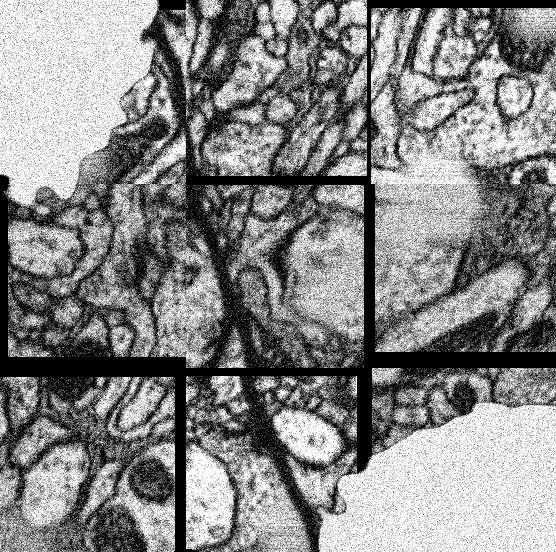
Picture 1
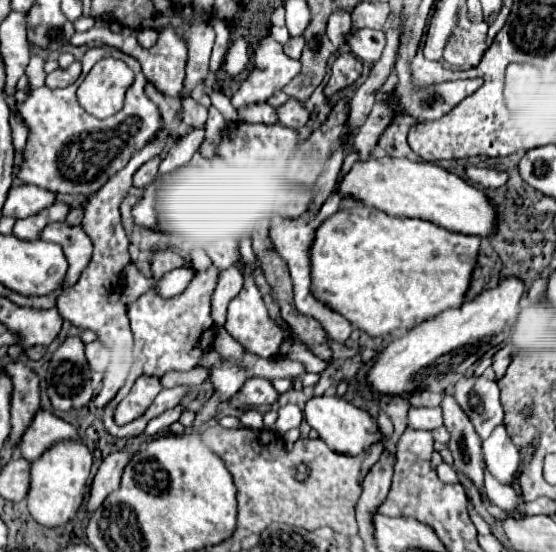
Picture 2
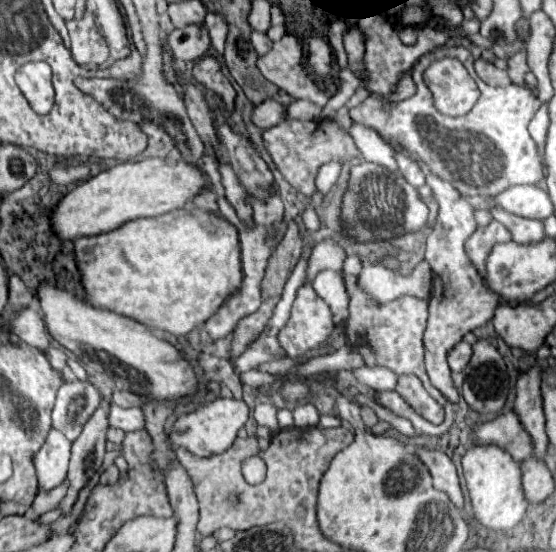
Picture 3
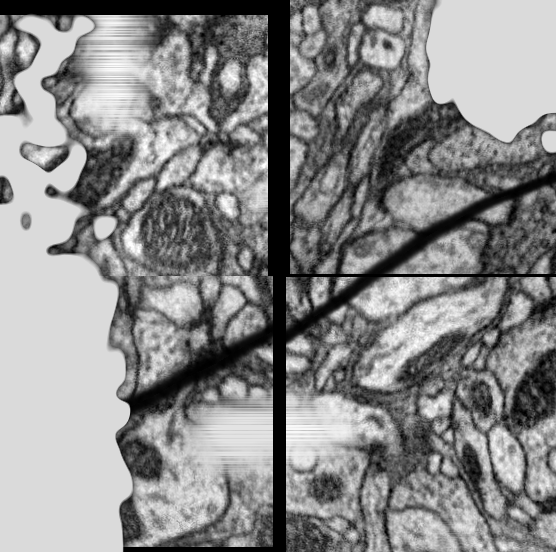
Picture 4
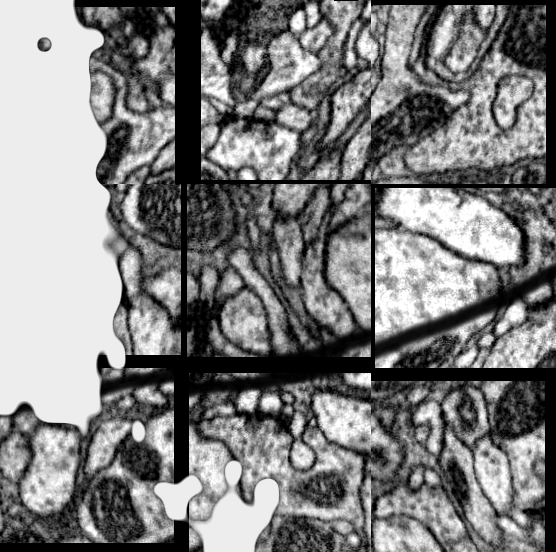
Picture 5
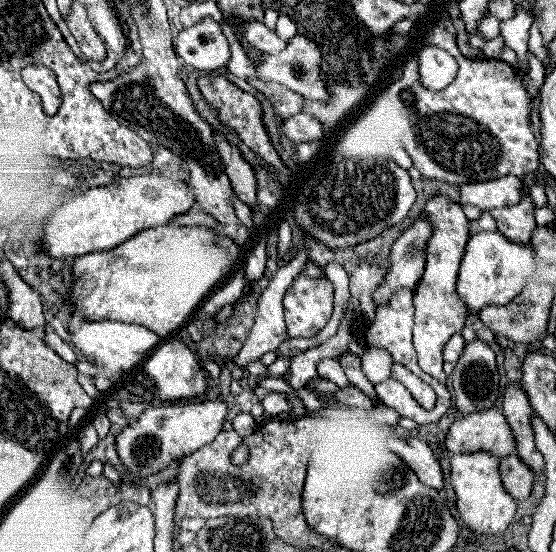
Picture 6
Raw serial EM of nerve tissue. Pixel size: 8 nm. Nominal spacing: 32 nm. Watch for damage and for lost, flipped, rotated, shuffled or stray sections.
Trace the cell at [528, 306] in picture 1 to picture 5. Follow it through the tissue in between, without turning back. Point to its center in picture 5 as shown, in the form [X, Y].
[517, 311]

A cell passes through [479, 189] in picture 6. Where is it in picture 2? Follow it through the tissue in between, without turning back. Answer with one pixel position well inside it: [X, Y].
[26, 201]

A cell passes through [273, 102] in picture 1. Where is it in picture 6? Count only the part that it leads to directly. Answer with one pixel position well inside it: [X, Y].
[302, 126]

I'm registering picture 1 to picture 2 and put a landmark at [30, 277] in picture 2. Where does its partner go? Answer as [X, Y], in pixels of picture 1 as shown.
[49, 261]

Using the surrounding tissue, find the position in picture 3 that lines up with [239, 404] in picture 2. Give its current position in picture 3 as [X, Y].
[316, 404]

